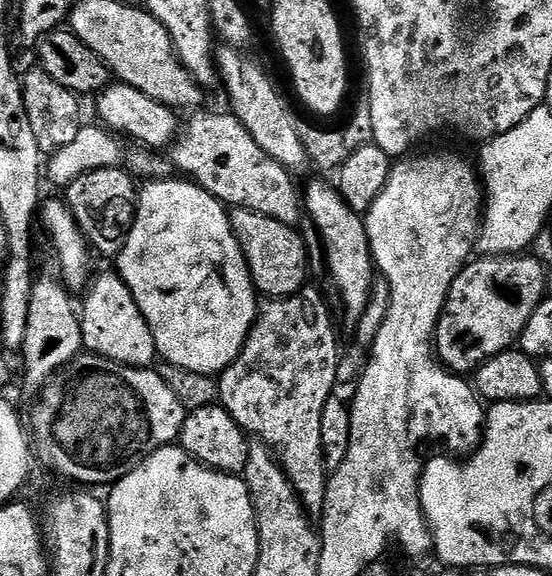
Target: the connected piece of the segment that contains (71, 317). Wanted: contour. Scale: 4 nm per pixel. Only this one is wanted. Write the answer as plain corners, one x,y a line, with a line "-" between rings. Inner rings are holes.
40,276
35,282
29,303
29,327
25,327
25,343
21,350
23,369
27,372
23,381
32,395
38,394
56,376
57,369
70,365
84,352
76,302
75,305
71,302
72,294
52,277

